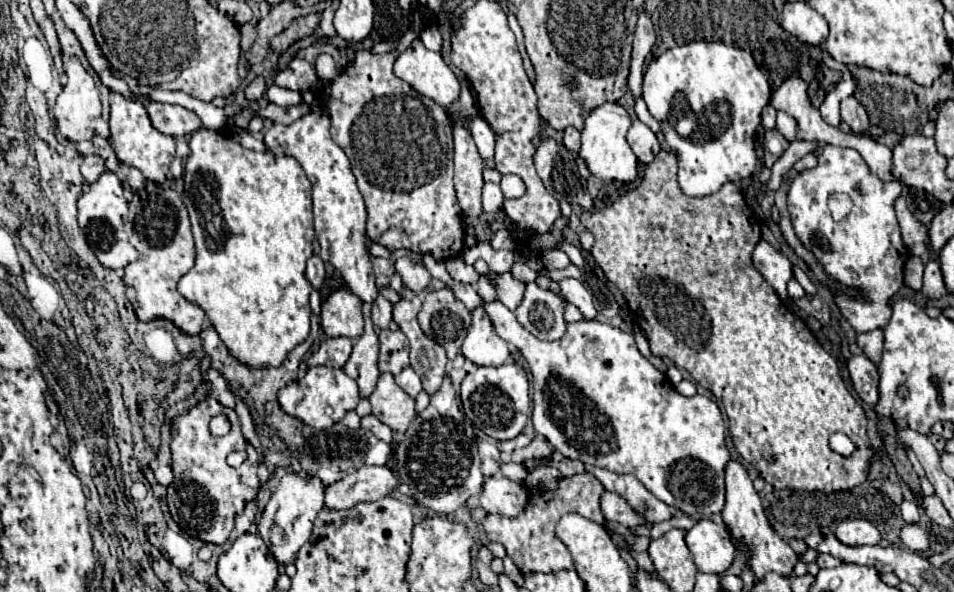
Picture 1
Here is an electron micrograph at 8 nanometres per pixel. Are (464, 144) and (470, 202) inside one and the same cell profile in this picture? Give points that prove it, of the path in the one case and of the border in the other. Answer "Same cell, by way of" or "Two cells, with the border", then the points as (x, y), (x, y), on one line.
Same cell, by way of (462, 160)

